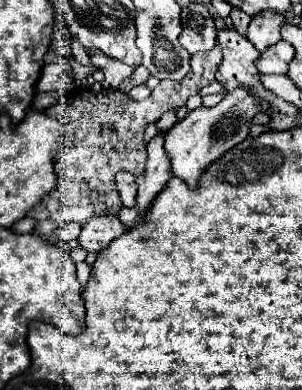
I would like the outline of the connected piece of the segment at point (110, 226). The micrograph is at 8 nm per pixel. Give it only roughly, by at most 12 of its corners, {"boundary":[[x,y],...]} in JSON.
{"boundary":[[111,215],[91,217],[79,235],[85,251],[99,253],[125,231]]}

